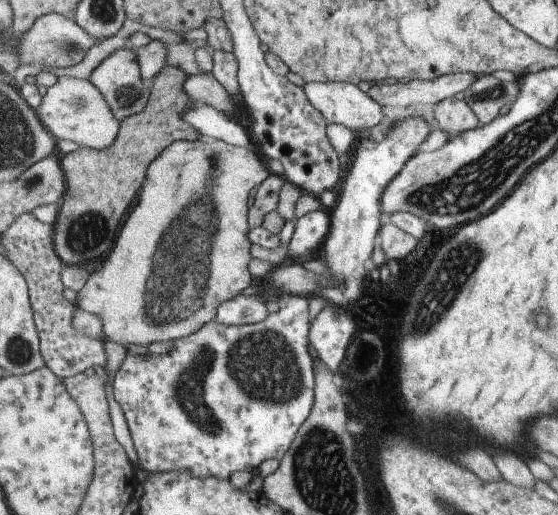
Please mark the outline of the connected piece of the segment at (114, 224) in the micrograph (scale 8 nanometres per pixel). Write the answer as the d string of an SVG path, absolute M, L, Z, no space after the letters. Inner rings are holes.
M165 66L153 79L147 107L121 122L116 142L104 150L81 147L64 155L67 190L58 207L55 227L56 252L64 265L84 266L105 257L119 237L121 221L137 199L145 175L153 162L180 140L196 142L201 133L184 120L184 113L195 103L184 88L189 75L174 66Z

